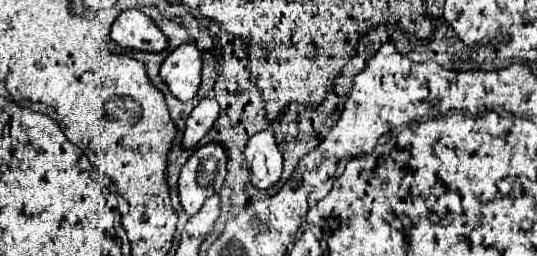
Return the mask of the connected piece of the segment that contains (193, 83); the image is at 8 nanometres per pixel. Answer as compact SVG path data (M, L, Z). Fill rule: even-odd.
M186 43L174 49L162 63L160 77L166 81L170 93L180 101L190 101L196 97L202 83L202 53L196 45Z

